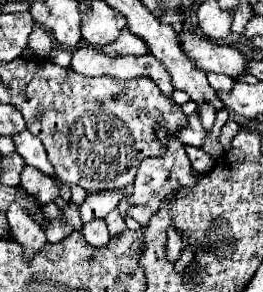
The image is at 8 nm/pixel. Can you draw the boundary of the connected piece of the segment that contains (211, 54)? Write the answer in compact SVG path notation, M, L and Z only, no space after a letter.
M181 33L181 45L193 63L207 73L223 73L229 77L241 77L247 69L247 57L229 45L215 45L193 33Z

